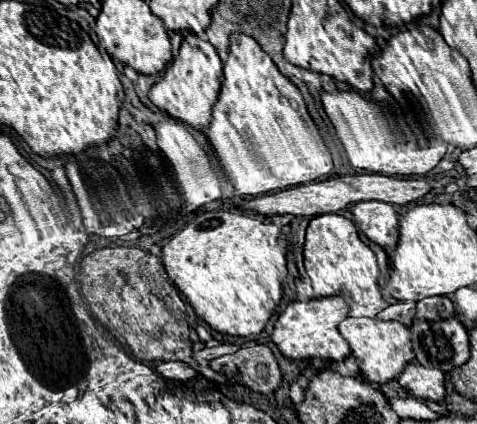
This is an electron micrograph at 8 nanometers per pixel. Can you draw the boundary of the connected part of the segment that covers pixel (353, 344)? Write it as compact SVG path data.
M347 317L339 323L339 333L349 343L351 353L355 355L363 377L371 383L387 383L391 379L397 379L397 375L401 375L405 365L409 365L413 361L411 333L399 321Z

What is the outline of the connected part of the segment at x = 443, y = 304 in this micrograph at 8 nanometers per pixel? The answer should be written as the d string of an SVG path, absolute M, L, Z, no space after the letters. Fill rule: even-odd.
M427 297L417 303L417 319L425 321L439 321L449 319L455 315L455 307L449 297Z

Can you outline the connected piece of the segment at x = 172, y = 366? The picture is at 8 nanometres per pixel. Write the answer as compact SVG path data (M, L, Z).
M165 361L157 365L157 371L165 377L165 379L173 379L173 381L189 381L197 375L197 371L183 363L183 361Z

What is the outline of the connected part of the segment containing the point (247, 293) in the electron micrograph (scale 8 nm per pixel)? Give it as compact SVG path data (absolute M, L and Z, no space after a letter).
M207 211L195 217L181 233L177 233L165 247L162 247L161 261L177 285L179 293L195 309L197 317L205 321L211 329L227 335L251 338L259 335L273 315L275 307L283 295L283 281L287 277L287 261L285 261L287 245L285 235L275 225L265 225L247 215L231 213L231 211Z

